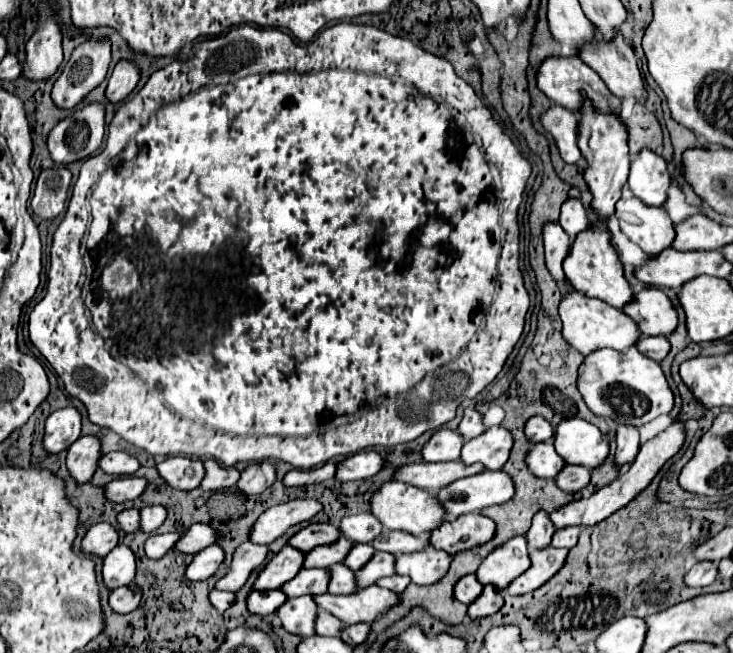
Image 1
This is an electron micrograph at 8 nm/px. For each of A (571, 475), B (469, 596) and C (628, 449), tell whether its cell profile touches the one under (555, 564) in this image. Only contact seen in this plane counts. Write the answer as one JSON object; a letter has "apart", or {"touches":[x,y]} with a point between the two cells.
{"A":"apart","B":"apart","C":"apart"}

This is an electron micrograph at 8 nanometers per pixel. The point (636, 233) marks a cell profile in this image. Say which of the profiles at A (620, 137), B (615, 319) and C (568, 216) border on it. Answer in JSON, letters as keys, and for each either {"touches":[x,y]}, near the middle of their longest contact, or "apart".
{"A":{"touches":[615,206]},"B":"apart","C":"apart"}

